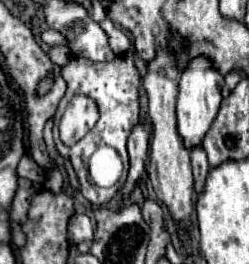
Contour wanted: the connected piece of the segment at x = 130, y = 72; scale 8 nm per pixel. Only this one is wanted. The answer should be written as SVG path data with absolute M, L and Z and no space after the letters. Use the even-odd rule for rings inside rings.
M116 56L112 62L108 64L100 64L100 62L92 62L88 58L70 58L62 68L60 68L60 76L64 80L68 80L68 90L64 94L64 100L60 104L68 104L74 94L84 94L88 98L92 98L96 104L98 104L98 112L100 112L100 118L96 122L96 126L82 138L78 140L72 148L64 146L58 138L58 120L54 120L54 142L56 142L56 150L60 152L60 156L70 156L72 160L72 166L76 170L76 176L78 176L78 182L80 182L80 192L84 194L84 198L88 202L92 202L94 206L102 206L106 202L110 202L118 190L122 188L124 180L126 180L126 170L128 170L128 152L126 152L126 140L132 132L132 128L138 124L138 84L140 84L140 78L138 78L138 70L134 66L134 62L128 58L128 56ZM98 146L112 146L118 150L118 154L122 156L122 162L126 164L124 166L124 174L122 178L112 186L112 188L100 188L92 182L88 182L88 168L86 168L86 162L84 158L86 156L92 156L92 152L98 148Z

